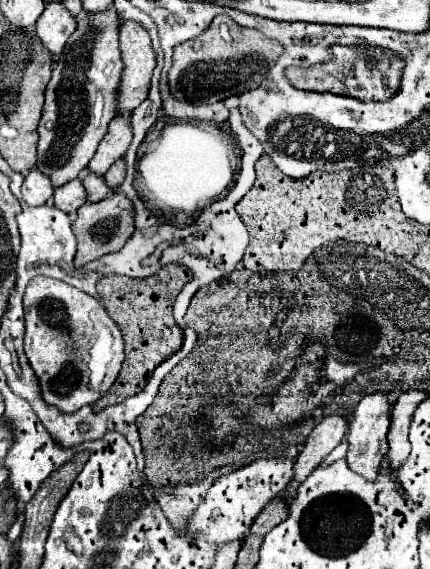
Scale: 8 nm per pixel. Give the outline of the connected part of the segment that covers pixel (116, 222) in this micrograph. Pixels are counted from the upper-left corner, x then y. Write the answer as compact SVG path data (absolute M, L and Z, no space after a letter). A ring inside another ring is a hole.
M113 192L113 196L97 202L97 204L83 204L77 210L77 220L73 222L73 232L77 236L77 254L75 266L85 266L109 252L119 252L125 246L129 236L133 234L133 206L125 194Z

